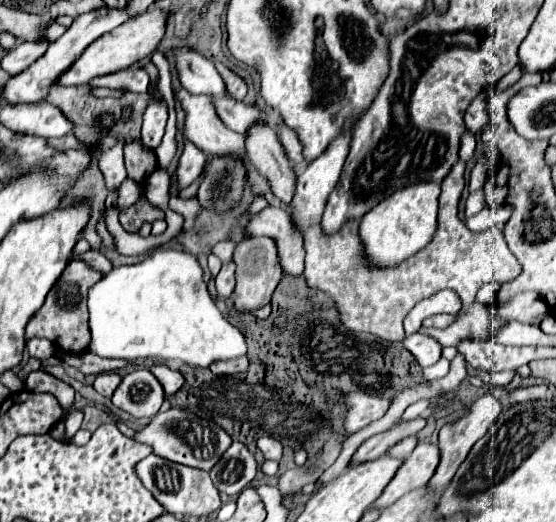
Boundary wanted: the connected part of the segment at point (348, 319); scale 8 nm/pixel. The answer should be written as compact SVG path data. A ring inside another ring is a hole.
M458 159L454 169L450 169L442 181L438 229L432 241L396 267L382 269L370 263L358 235L360 219L346 221L344 227L332 235L326 235L320 223L302 229L306 249L304 279L308 287L324 291L332 297L340 313L340 321L348 331L370 333L384 341L396 343L404 339L402 321L406 313L424 297L430 297L442 289L450 289L462 299L464 305L472 305L482 285L496 279L498 283L508 283L522 273L522 267L518 261L514 261L510 249L506 249L506 241L502 241L502 235L496 227L484 233L472 233L458 219L458 201L464 189L464 167L466 163Z

